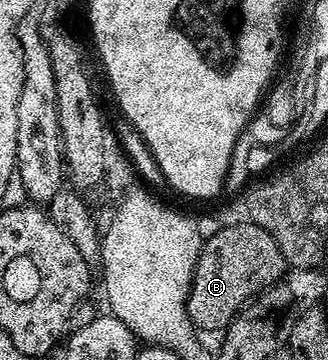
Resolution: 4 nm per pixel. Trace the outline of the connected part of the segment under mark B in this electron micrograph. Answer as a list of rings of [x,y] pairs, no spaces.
[[[251,220],[243,221],[233,226],[221,225],[214,236],[203,239],[188,296],[189,319],[197,331],[223,331],[261,290],[280,281],[286,273],[286,263],[278,244],[274,244],[274,236]]]

